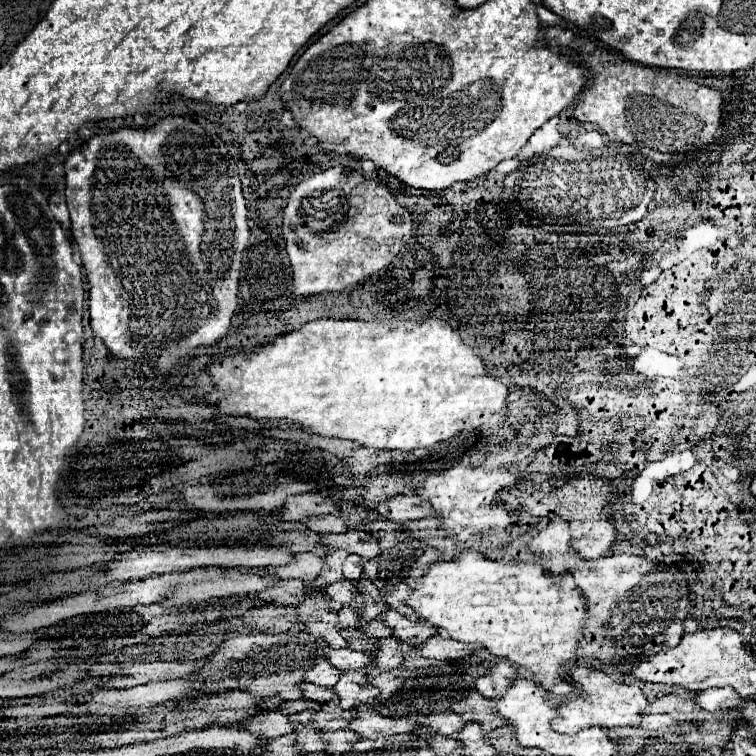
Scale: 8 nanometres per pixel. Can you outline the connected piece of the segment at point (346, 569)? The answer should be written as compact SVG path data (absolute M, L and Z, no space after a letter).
M348 556L342 566L342 578L344 580L358 580L362 576L362 558L360 556Z

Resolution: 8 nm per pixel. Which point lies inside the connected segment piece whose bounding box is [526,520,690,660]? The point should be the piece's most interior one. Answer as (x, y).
(631, 602)

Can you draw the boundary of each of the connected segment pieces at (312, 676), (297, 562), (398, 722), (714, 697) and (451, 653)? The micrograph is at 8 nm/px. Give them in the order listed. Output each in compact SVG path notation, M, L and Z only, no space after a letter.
M328 660L318 662L304 674L304 682L312 682L316 686L334 686L340 678L340 670L336 670Z
M302 552L302 554L294 554L292 560L286 566L276 566L276 568L266 568L270 570L274 576L282 578L282 580L290 580L290 578L300 578L300 580L314 580L320 570L324 568L322 558L314 556L312 552Z
M360 710L352 722L348 724L352 732L356 732L360 738L386 738L388 736L412 733L418 729L417 724L409 723L404 717L382 718L379 713L370 710Z
M710 688L710 690L704 690L700 694L694 696L694 702L702 708L702 710L708 710L708 712L716 712L716 710L728 710L724 720L726 721L738 721L739 712L736 710L736 706L744 706L744 704L738 704L738 700L742 700L732 688Z
M432 636L418 646L420 656L434 658L434 660L458 660L464 658L466 652L470 652L470 644L444 636Z

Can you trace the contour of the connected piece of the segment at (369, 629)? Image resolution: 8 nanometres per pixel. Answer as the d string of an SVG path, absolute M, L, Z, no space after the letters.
M372 620L372 622L366 622L362 626L358 626L358 630L362 630L368 638L386 638L390 634L388 626L384 626L382 622L378 620Z

